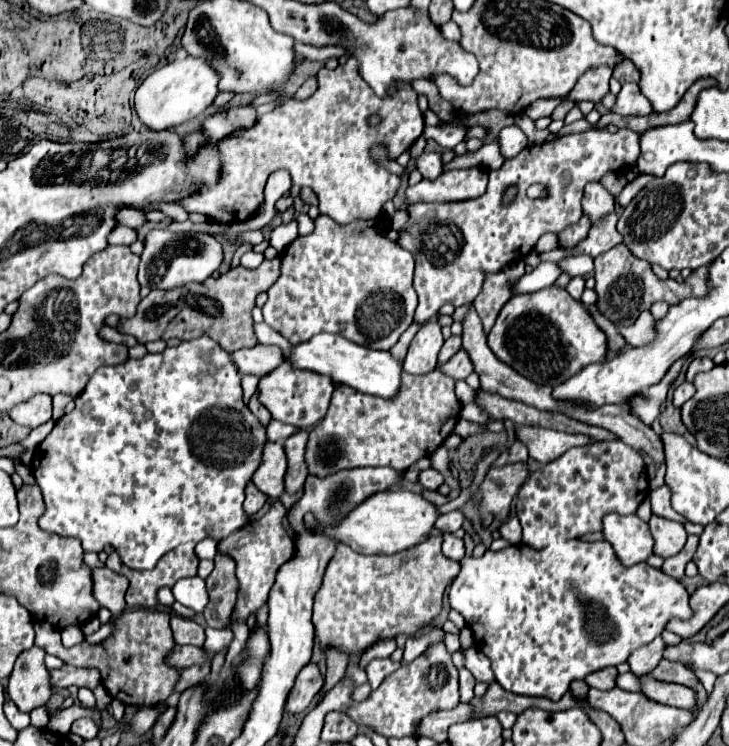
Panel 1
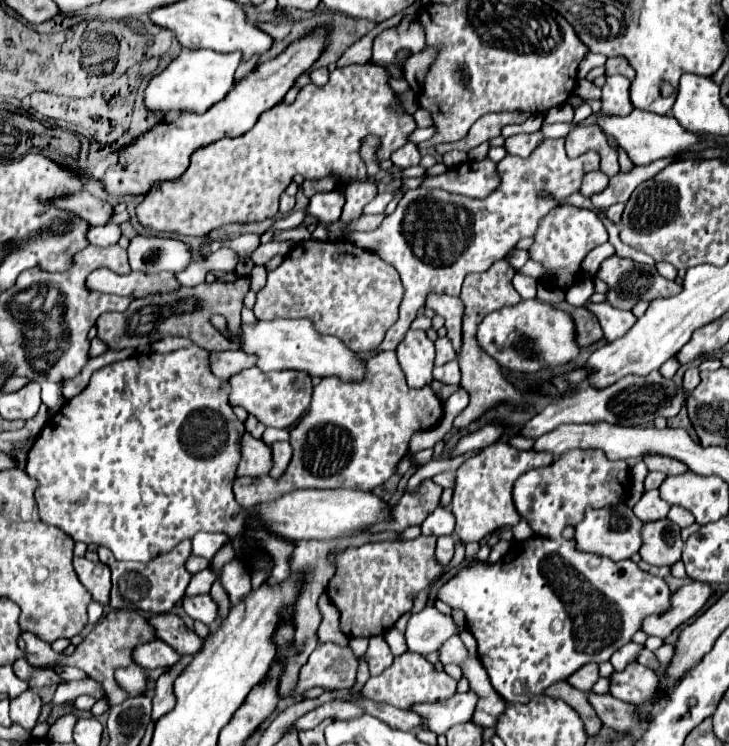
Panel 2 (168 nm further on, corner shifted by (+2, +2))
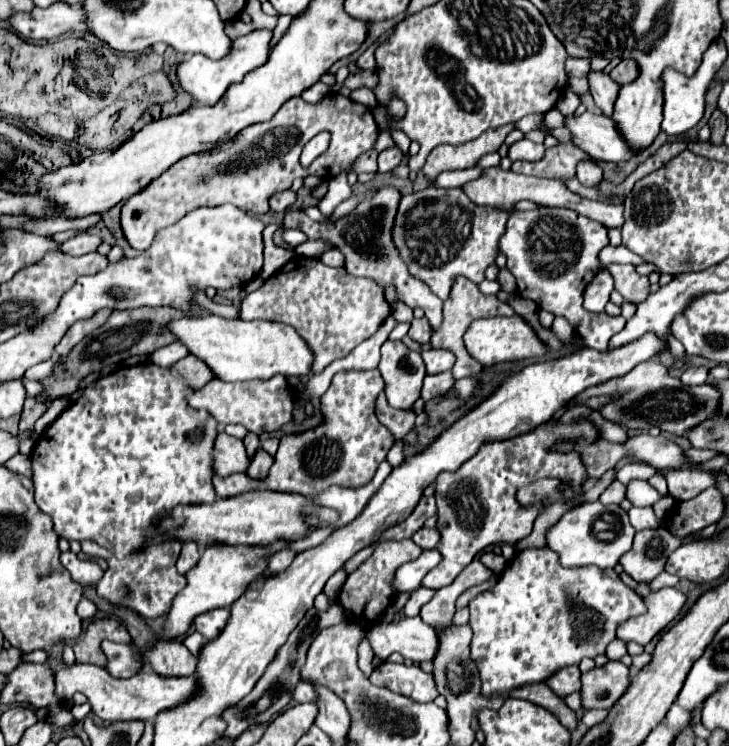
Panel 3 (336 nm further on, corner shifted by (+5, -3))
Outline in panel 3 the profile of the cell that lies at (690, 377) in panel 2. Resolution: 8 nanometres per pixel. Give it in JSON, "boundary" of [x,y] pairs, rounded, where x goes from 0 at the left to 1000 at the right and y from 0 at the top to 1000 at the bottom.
{"boundary":[[[947,491],[938,501],[936,501],[936,512],[941,517],[960,517],[968,512],[968,504],[971,504],[971,493],[966,491]]]}

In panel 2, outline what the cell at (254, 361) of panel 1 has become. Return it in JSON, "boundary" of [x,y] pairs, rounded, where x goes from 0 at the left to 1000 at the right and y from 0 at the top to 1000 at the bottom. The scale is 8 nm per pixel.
{"boundary":[[[298,471],[298,473],[287,473],[287,489],[289,489],[289,500],[295,500],[295,505],[311,511],[311,505],[347,492],[350,479],[336,476],[331,471]]]}

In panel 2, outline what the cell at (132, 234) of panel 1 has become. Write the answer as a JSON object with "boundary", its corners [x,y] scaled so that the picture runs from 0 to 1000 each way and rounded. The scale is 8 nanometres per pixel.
{"boundary":[[[141,302],[141,304],[125,304],[119,310],[119,323],[122,328],[133,328],[133,331],[150,331],[158,328],[166,318],[166,307],[163,302]]]}

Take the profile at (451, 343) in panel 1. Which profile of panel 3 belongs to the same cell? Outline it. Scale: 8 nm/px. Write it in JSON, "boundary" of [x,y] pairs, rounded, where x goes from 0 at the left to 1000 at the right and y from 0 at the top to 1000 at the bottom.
{"boundary":[[[590,466],[590,469],[579,472],[579,480],[582,480],[587,501],[612,499],[612,496],[620,496],[620,491],[623,491],[623,475],[617,469]]]}

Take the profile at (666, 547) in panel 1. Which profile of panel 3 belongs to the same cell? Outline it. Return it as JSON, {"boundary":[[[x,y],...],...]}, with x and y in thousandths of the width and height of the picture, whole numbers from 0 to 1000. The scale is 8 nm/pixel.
{"boundary":[[[911,705],[872,713],[870,732],[861,743],[856,743],[856,748],[850,748],[850,756],[856,759],[856,767],[861,767],[870,777],[892,780],[911,764],[916,745],[936,727],[938,724],[933,724]]]}

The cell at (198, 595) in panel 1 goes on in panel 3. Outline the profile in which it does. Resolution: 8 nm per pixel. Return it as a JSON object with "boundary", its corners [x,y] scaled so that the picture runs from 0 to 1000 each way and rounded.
{"boundary":[[[310,815],[285,818],[285,820],[272,823],[266,828],[266,842],[285,858],[285,855],[296,855],[296,850],[302,850],[302,839],[307,839],[310,831],[313,831],[313,818]]]}

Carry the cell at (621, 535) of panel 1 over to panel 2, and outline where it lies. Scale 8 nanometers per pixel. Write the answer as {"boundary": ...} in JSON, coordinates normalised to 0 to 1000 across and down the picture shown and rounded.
{"boundary":[[[857,674],[855,677],[841,677],[841,680],[827,680],[827,682],[805,682],[800,698],[789,704],[789,733],[802,741],[816,741],[835,747],[838,752],[855,752],[871,744],[879,733],[879,706],[882,698],[871,693],[868,682],[863,682]]]}

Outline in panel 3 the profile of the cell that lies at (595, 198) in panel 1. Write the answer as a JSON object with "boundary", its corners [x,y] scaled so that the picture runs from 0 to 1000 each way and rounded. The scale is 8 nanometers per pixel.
{"boundary":[[[796,217],[790,236],[801,249],[812,252],[812,249],[820,249],[826,244],[826,225],[818,217]]]}

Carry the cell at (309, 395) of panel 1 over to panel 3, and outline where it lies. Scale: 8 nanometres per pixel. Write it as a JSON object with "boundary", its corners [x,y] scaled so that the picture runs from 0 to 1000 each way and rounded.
{"boundary":[[[381,501],[381,504],[368,507],[365,512],[302,512],[302,509],[291,509],[291,512],[285,512],[285,517],[269,523],[269,528],[263,528],[258,534],[258,542],[269,550],[283,547],[285,552],[291,552],[291,558],[302,566],[302,571],[332,568],[343,579],[373,582],[373,579],[384,576],[392,566],[401,563],[406,536],[409,536],[409,523],[395,512],[392,504]]]}

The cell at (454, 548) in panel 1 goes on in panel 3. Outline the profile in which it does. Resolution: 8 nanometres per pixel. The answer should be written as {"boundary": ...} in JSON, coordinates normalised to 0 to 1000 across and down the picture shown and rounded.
{"boundary":[[[595,735],[595,737],[582,737],[571,751],[549,759],[549,764],[543,767],[543,794],[565,794],[571,791],[582,772],[595,761],[601,759],[606,751],[606,743]]]}

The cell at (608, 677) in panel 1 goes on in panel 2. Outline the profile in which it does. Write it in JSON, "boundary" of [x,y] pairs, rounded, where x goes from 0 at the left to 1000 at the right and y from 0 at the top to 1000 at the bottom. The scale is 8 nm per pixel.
{"boundary":[[[800,891],[800,897],[794,897],[794,902],[786,902],[778,913],[781,913],[783,918],[789,918],[789,924],[805,929],[805,926],[816,918],[819,910],[822,910],[819,891]]]}

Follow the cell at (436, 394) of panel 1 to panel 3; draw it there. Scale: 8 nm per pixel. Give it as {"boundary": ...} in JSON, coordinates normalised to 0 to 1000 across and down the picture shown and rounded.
{"boundary":[[[519,493],[513,496],[477,496],[455,507],[453,520],[439,534],[444,555],[442,568],[409,582],[392,582],[376,611],[370,635],[359,643],[340,635],[318,635],[313,641],[294,641],[299,668],[318,668],[343,657],[390,657],[414,665],[433,665],[453,651],[491,654],[510,643],[516,625],[529,617],[532,603],[540,598],[540,582],[516,558],[516,534],[529,523],[529,512]]]}

